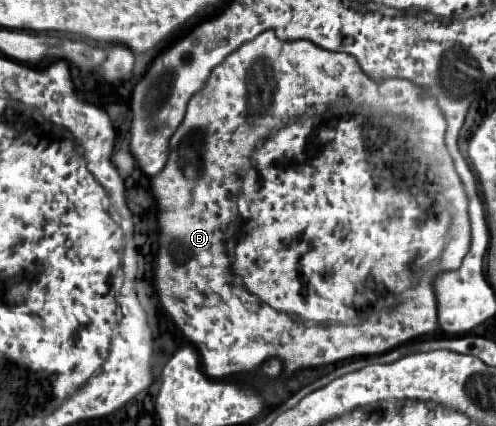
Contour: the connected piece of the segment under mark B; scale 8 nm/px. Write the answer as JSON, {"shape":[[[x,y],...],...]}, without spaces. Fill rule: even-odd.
{"shape":[[[265,31],[257,39],[253,39],[249,43],[243,43],[221,65],[217,65],[211,71],[205,87],[199,93],[195,93],[193,99],[187,105],[187,115],[185,115],[181,127],[175,131],[173,141],[171,141],[169,161],[167,161],[165,169],[161,171],[161,175],[157,175],[151,181],[151,187],[153,187],[157,203],[165,203],[165,219],[161,219],[161,205],[159,205],[161,247],[159,247],[159,257],[157,257],[157,293],[159,293],[159,301],[161,301],[163,309],[171,315],[175,325],[183,331],[185,339],[199,351],[201,363],[203,363],[203,371],[213,379],[225,379],[225,377],[235,375],[235,373],[253,371],[263,361],[267,361],[271,357],[281,359],[285,363],[285,371],[293,373],[297,369],[329,365],[329,363],[343,361],[343,359],[357,357],[357,355],[379,355],[379,353],[385,353],[385,351],[391,351],[391,349],[403,345],[406,341],[414,340],[419,335],[434,333],[438,329],[435,295],[433,295],[433,289],[431,289],[431,281],[443,269],[457,269],[461,265],[463,257],[467,255],[469,241],[471,241],[470,219],[467,211],[468,203],[465,199],[463,183],[461,183],[459,175],[455,173],[454,163],[451,163],[451,159],[447,155],[447,147],[445,145],[447,121],[443,111],[439,109],[435,97],[426,95],[425,89],[413,85],[411,81],[397,79],[397,77],[393,77],[395,81],[393,81],[393,85],[389,83],[387,91],[395,93],[393,101],[399,105],[399,111],[403,111],[403,113],[385,113],[381,109],[375,111],[375,109],[365,107],[365,95],[369,95],[369,91],[377,91],[377,83],[371,83],[371,81],[369,83],[361,83],[361,75],[363,75],[363,71],[357,67],[357,61],[353,57],[345,55],[345,53],[329,53],[329,51],[319,49],[317,45],[309,43],[309,41],[303,41],[303,39],[299,39],[299,41],[281,41],[281,39],[277,39],[273,35],[273,31]],[[341,121],[346,121],[346,135],[343,137],[345,141],[337,143],[331,135],[323,137],[323,141],[313,139],[311,133],[315,133],[315,129],[319,125],[331,125],[333,127],[333,123],[341,123]],[[269,167],[279,167],[279,169],[287,171],[287,175],[295,175],[297,179],[293,181],[293,185],[291,185],[291,181],[287,185],[287,187],[295,187],[295,189],[269,191],[269,173],[265,173]],[[235,221],[237,221],[237,225],[235,225],[235,261],[233,261],[232,265],[231,255],[227,252],[227,235],[225,235],[225,231]],[[241,277],[243,277],[245,287],[253,295],[243,287],[236,287],[242,286]],[[381,295],[383,295],[382,299],[394,296],[397,303],[387,310],[386,307],[381,306],[387,300],[377,300]],[[359,299],[376,302],[372,304],[371,315],[368,314],[367,318],[357,323],[361,319],[359,317],[361,309],[359,309],[359,303],[357,303]],[[383,312],[389,313],[387,318],[382,317]]]}

